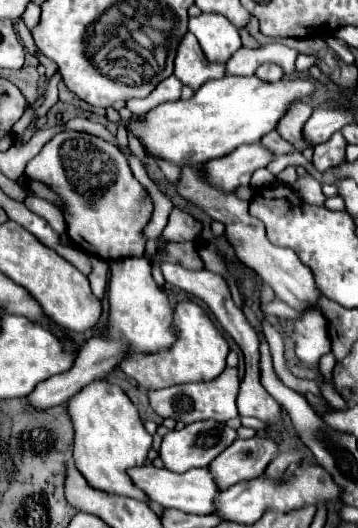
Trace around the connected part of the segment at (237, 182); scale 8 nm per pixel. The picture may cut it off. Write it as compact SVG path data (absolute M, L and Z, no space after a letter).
M260 142L242 144L232 154L204 164L204 176L212 186L222 188L224 192L234 192L238 186L248 186L252 172L268 166L272 158L274 154Z

